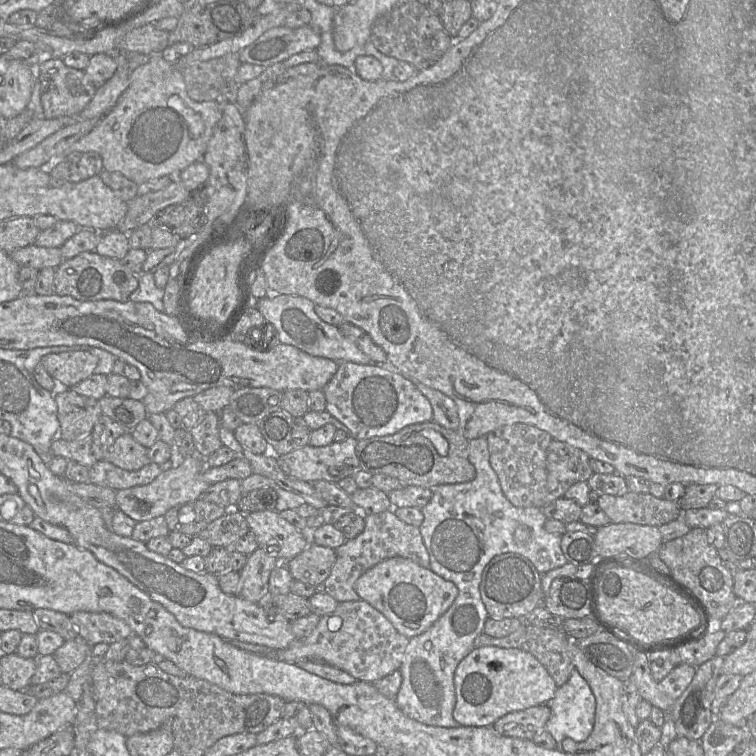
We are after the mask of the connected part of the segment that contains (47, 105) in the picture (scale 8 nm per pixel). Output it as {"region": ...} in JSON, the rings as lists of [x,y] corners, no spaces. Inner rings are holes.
{"region":[[[42,58],[36,66],[36,72],[40,80],[43,117],[46,119],[78,115],[91,101],[97,89],[84,70],[68,67],[59,58]]]}

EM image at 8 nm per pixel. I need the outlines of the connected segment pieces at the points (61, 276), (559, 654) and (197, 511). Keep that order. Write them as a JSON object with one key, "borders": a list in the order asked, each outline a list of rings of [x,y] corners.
{"borders":[[[[88,251],[64,260],[55,269],[53,292],[59,296],[71,296],[79,301],[126,302],[137,287],[138,275],[123,266],[120,260],[99,255],[96,251]]],[[[522,624],[515,632],[502,638],[494,638],[483,632],[479,634],[474,642],[473,648],[482,646],[497,646],[503,648],[517,648],[532,654],[547,670],[555,681],[557,687],[564,685],[575,670],[570,651],[570,641],[574,641],[561,628],[537,627]]],[[[198,499],[171,508],[163,517],[169,532],[180,532],[192,538],[228,510],[231,509]]]]}

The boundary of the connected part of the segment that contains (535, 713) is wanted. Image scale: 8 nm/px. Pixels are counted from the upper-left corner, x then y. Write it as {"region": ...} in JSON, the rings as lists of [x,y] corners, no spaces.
{"region":[[[543,704],[510,712],[499,718],[492,727],[506,737],[532,740],[536,733],[545,728],[550,716],[550,708]]]}

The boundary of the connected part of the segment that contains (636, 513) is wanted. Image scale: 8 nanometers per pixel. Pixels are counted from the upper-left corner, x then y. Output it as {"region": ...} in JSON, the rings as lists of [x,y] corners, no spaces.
{"region":[[[628,491],[622,496],[602,494],[594,498],[612,523],[635,523],[659,527],[682,516],[676,501],[650,493]]]}

